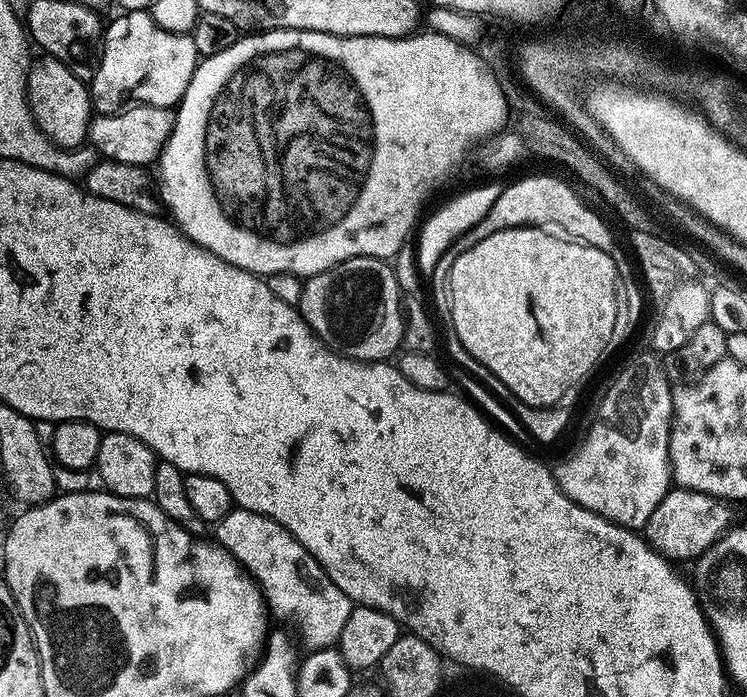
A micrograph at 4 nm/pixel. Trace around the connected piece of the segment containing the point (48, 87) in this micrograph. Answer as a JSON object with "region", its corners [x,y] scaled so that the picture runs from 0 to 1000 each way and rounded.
{"region":[[[60,79],[37,100],[37,155],[54,187],[63,192],[76,212],[95,215],[119,199],[126,171],[120,126],[91,99],[92,93],[74,80]]]}

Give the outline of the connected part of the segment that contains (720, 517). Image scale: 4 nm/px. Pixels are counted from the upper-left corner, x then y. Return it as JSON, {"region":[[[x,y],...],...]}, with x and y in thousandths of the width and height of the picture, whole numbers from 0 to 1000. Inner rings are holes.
{"region":[[[905,697],[890,709],[886,720],[881,720],[876,737],[870,737],[867,750],[859,759],[859,768],[873,788],[884,793],[890,803],[926,806],[975,762],[975,729],[976,725],[971,719],[957,712]]]}

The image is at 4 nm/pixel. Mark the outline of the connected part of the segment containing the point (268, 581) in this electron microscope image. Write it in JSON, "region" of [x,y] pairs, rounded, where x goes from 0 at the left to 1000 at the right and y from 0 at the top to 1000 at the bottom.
{"region":[[[312,727],[288,753],[288,779],[304,789],[353,851],[363,882],[387,884],[402,900],[402,918],[412,933],[443,930],[451,923],[474,871],[471,861],[436,824],[420,802],[367,743],[340,737],[340,732]]]}

